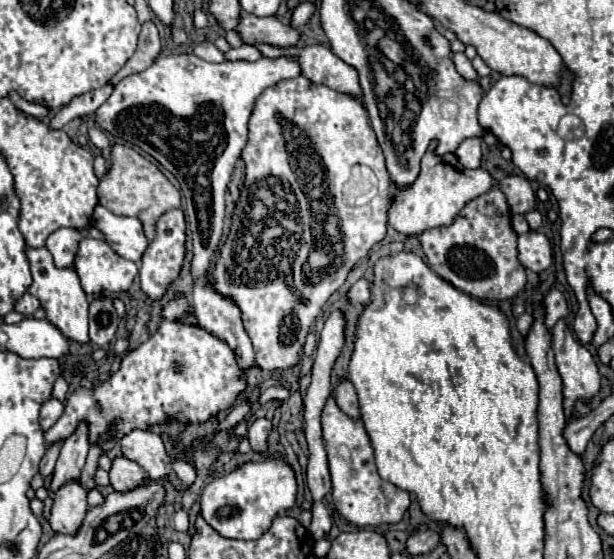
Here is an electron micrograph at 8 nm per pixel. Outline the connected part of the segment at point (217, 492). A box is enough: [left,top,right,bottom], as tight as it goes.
[200,454,296,540]

